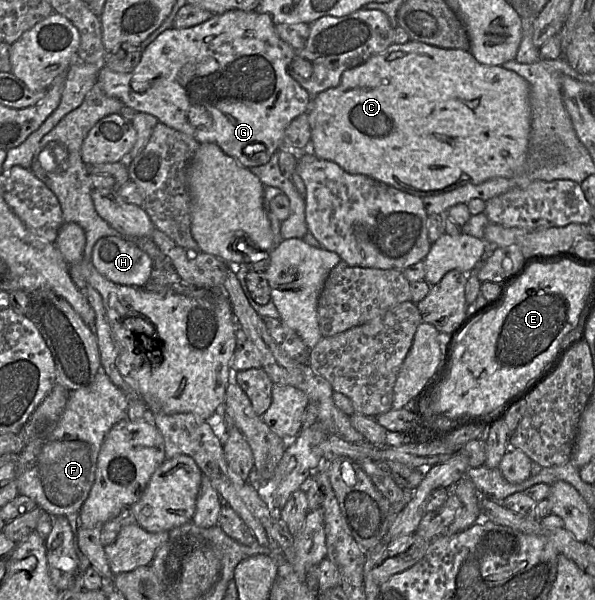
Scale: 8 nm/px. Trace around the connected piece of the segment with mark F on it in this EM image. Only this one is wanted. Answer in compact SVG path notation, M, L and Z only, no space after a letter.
M102 366L88 387L70 391L54 429L29 442L16 456L19 495L35 501L51 516L78 513L96 478L101 446L111 428L128 416L129 398L105 374Z

